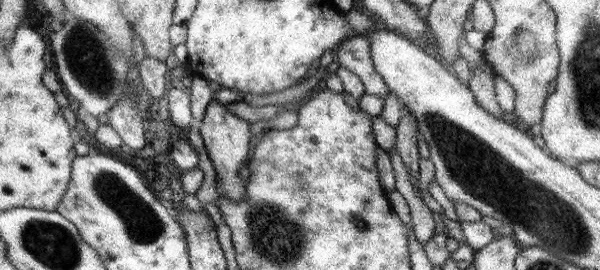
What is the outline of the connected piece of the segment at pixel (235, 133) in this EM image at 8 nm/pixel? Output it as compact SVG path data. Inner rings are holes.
M211 99L205 107L205 113L203 113L203 119L201 119L201 127L198 129L206 153L213 165L213 169L216 173L217 183L219 188L217 189L219 196L231 201L244 201L246 199L246 186L239 180L237 171L246 162L247 151L249 151L249 128L250 123L247 123L231 114L227 111L225 104L220 103L217 99Z

